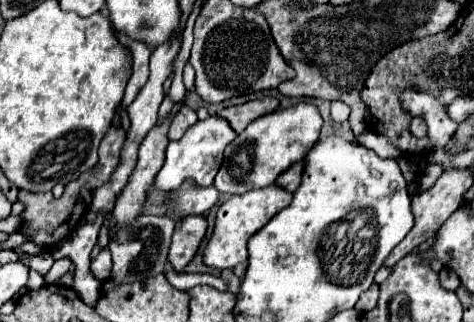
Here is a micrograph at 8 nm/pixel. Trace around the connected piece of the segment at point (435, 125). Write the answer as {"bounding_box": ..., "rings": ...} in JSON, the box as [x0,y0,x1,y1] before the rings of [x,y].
{"bounding_box":[400,87,458,145],"rings":[[[408,87],[400,93],[400,107],[408,115],[426,121],[432,145],[446,145],[458,129],[458,123],[448,117],[446,107],[434,95],[420,91],[418,87]]]}

